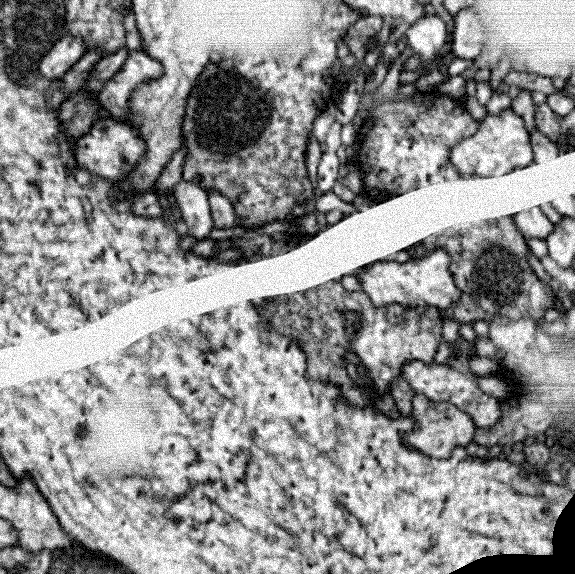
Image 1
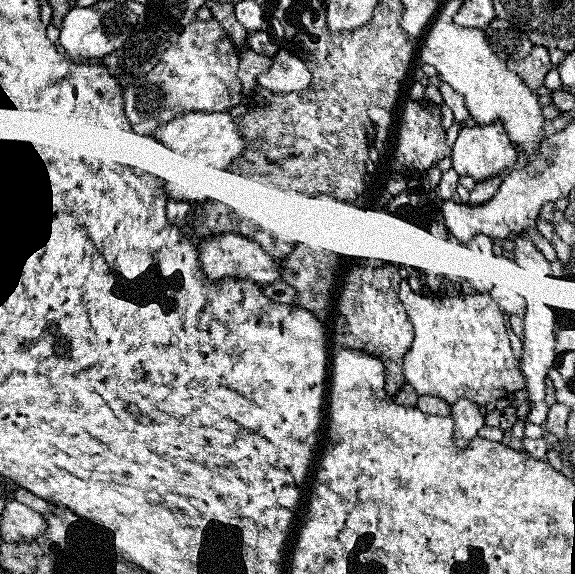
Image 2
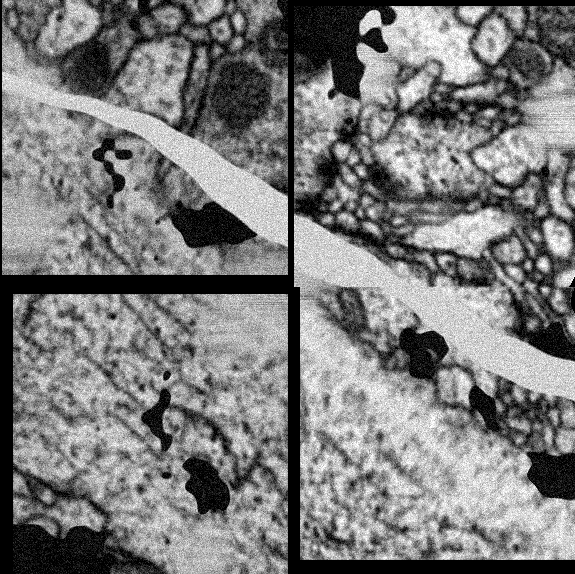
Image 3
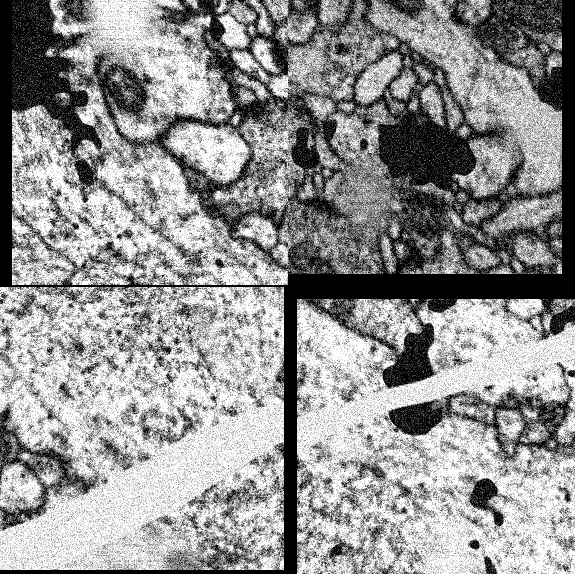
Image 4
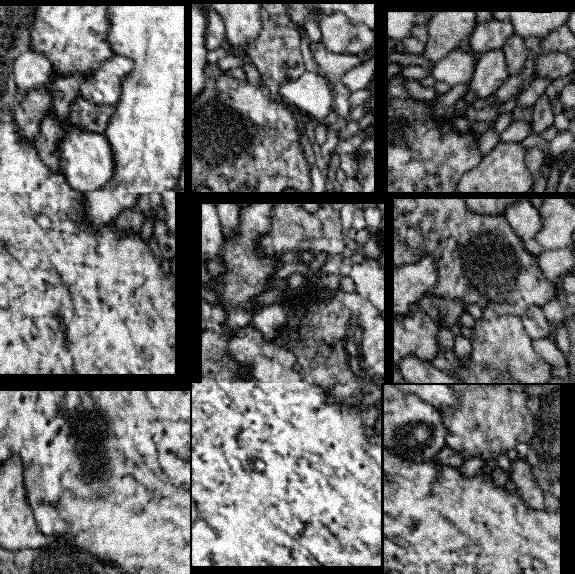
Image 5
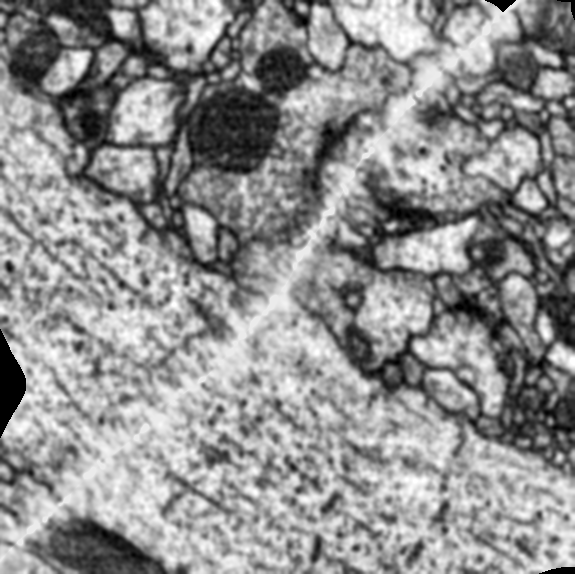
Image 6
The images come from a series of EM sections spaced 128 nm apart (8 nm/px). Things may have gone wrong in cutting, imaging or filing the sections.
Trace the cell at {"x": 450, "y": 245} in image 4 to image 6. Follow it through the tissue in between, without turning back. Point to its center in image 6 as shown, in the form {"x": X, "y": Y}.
{"x": 459, "y": 342}

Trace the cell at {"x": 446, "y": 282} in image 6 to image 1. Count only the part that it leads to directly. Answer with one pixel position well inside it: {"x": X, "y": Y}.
{"x": 451, "y": 330}

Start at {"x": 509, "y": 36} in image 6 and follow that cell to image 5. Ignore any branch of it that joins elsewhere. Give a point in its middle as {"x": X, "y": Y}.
{"x": 517, "y": 54}

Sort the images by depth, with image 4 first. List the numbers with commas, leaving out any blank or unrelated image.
4, 2, 3, 6, 1, 5

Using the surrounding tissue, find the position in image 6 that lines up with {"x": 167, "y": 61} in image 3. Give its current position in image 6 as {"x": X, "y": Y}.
{"x": 168, "y": 94}

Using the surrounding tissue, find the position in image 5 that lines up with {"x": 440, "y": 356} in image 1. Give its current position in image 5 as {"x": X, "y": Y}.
{"x": 441, "y": 350}

